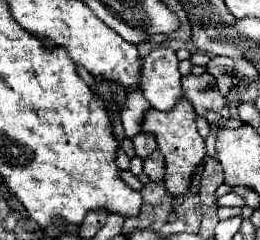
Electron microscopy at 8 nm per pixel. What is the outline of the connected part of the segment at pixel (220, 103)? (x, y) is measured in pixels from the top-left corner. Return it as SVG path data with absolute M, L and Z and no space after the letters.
M210 74L182 76L182 94L200 116L204 116L208 110L216 110L222 118L228 116L224 96L216 86L216 78L212 78Z

